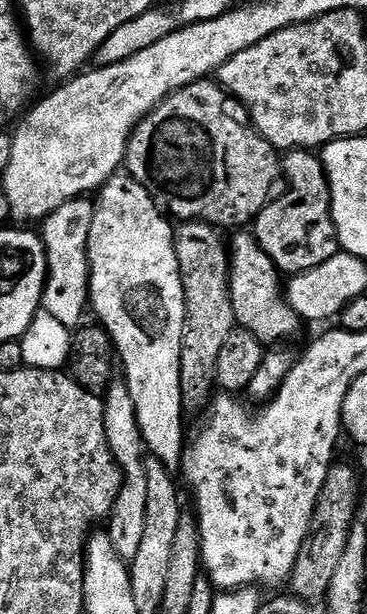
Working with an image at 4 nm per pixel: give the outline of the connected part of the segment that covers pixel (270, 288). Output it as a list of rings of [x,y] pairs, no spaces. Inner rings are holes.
[[[237,233],[231,239],[229,256],[229,292],[235,309],[237,327],[249,331],[263,345],[281,345],[300,327],[303,320],[291,309],[288,298],[283,294],[283,275],[267,257],[267,253],[249,233]]]

